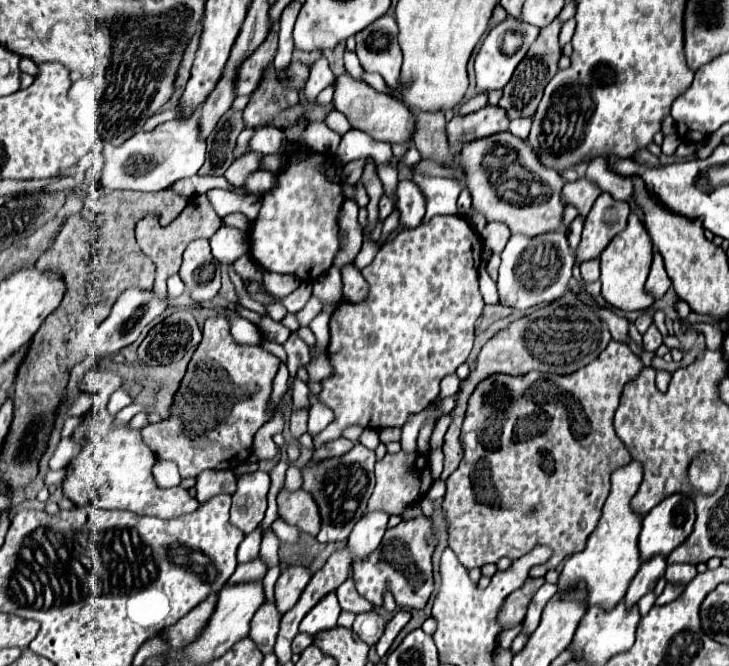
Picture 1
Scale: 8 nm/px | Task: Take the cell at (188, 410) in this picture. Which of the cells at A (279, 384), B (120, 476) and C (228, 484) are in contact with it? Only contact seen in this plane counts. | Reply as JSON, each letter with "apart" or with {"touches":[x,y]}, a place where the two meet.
{"A":{"touches":[271,386]},"B":{"touches":[145,444]},"C":{"touches":[214,469]}}

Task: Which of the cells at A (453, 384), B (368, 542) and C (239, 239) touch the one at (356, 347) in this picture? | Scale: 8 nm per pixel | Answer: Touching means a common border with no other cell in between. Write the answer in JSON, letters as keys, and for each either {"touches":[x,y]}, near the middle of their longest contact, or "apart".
{"A":{"touches":[440,383]},"B":"apart","C":"apart"}

